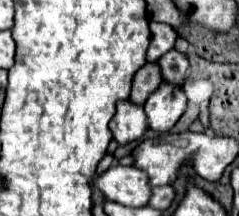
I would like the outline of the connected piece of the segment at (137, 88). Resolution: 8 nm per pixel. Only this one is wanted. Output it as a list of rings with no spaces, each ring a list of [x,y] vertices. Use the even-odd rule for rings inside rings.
[[[145,62],[145,66],[141,66],[141,70],[137,70],[135,78],[133,78],[133,88],[131,88],[131,98],[137,104],[143,104],[149,94],[161,84],[161,70],[157,66],[157,62]]]

